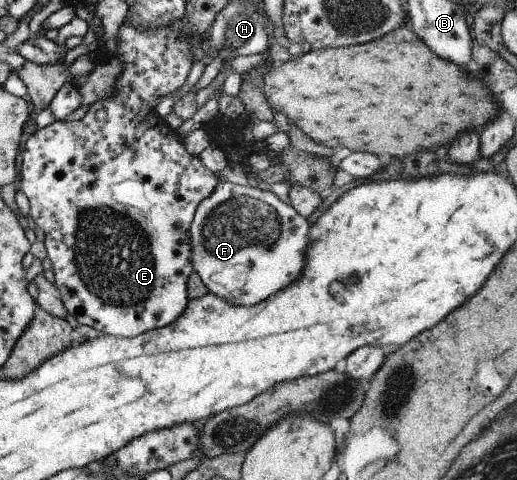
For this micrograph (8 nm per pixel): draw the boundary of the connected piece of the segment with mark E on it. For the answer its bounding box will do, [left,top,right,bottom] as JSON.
[19,22,218,338]

